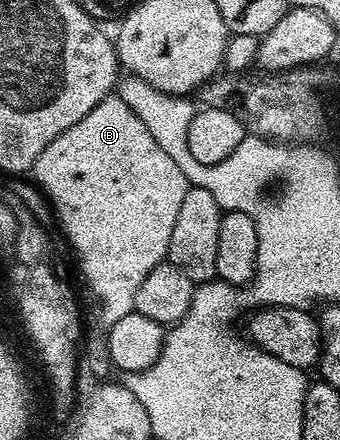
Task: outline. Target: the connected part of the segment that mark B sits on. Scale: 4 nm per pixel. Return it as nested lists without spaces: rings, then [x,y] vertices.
[[[117,93],[107,95],[104,101],[100,101],[100,105],[96,105],[96,109],[92,109],[92,113],[80,117],[80,121],[76,121],[76,125],[72,125],[72,129],[64,129],[64,133],[60,133],[60,137],[56,137],[56,141],[52,141],[52,145],[48,145],[48,149],[44,149],[44,153],[40,153],[40,157],[36,157],[32,168],[32,179],[45,192],[56,216],[57,226],[59,228],[62,226],[62,231],[66,234],[66,239],[70,242],[75,257],[78,258],[78,267],[82,270],[87,285],[94,290],[99,305],[102,306],[103,324],[107,328],[116,325],[116,321],[128,317],[128,313],[135,310],[136,289],[140,289],[144,277],[148,277],[148,273],[152,273],[152,269],[156,269],[156,265],[160,265],[166,259],[168,241],[172,237],[172,225],[176,225],[176,217],[180,214],[180,205],[184,202],[184,193],[188,193],[190,182],[186,180],[184,173],[180,173],[180,165],[176,165],[176,161],[172,161],[172,157],[168,157],[168,153],[164,153],[164,149],[160,149],[160,145],[156,145],[156,141],[149,135],[148,129],[144,129],[140,117],[136,117],[136,113],[132,113],[132,109],[128,109],[128,105],[124,105],[124,101],[120,101]]]

